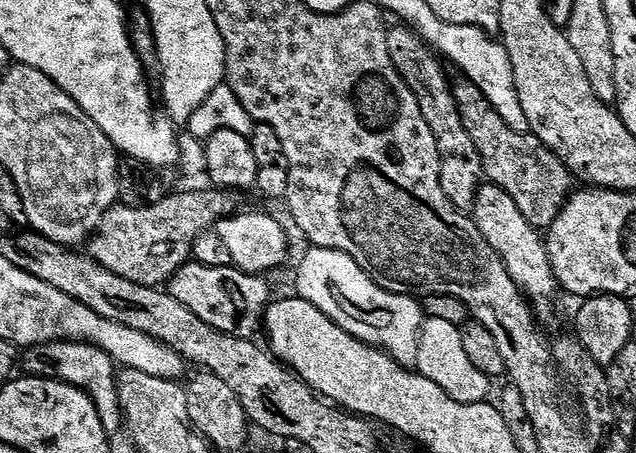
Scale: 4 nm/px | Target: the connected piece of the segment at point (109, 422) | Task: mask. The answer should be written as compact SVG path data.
M59 342L54 345L55 364L51 360L31 360L25 369L28 376L42 376L44 378L51 378L61 381L62 384L68 384L74 388L80 388L83 393L91 399L97 406L97 414L101 414L101 422L105 426L108 437L124 431L125 421L123 418L123 406L121 398L119 397L119 377L117 375L117 365L112 360L111 355L105 350L101 350L92 344L81 344L78 342Z

